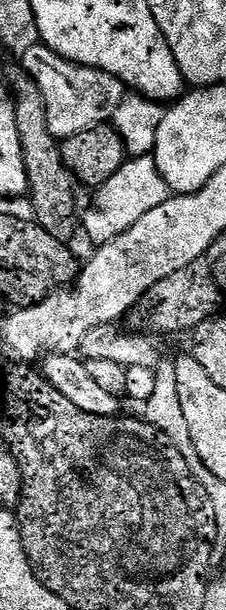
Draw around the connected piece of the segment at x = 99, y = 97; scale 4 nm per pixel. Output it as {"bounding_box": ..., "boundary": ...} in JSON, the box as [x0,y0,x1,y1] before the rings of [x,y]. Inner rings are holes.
{"bounding_box":[22,45,126,141],"boundary":[[[43,45],[26,49],[22,66],[42,91],[42,101],[46,103],[46,125],[50,125],[50,133],[58,141],[94,129],[99,123],[108,123],[126,94],[124,84],[110,73],[71,63]]]}

